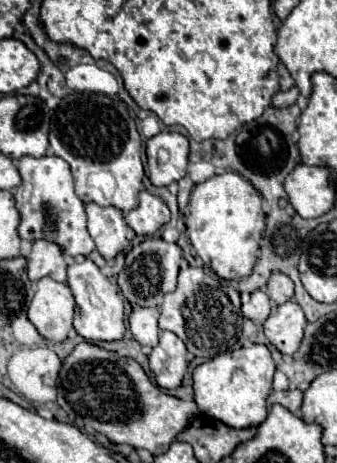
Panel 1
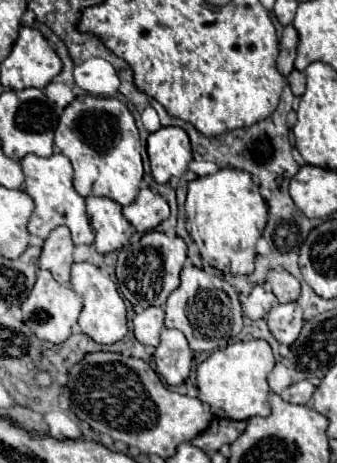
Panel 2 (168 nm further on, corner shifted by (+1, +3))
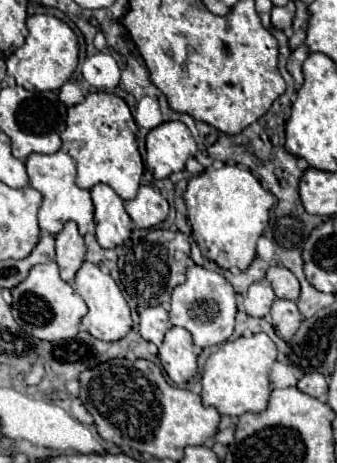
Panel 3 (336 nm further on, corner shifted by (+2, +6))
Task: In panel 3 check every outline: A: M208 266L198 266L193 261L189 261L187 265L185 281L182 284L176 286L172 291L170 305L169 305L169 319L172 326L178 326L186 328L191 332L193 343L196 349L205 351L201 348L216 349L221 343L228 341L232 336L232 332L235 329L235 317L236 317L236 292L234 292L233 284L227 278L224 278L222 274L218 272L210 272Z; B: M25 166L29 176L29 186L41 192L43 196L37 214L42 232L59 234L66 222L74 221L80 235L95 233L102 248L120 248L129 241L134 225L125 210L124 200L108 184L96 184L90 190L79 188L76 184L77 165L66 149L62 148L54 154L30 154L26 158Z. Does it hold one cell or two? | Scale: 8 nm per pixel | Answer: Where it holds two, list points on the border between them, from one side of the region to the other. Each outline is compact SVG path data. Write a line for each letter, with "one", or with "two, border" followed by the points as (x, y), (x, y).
A: one
B: two, border (90, 190), (94, 207), (95, 232)

